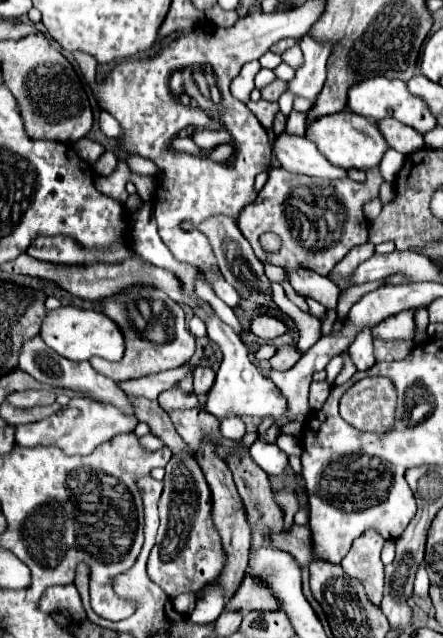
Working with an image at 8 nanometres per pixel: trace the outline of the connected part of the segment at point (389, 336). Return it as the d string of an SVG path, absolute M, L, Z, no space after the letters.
M407 309L383 319L377 327L373 327L371 335L373 339L383 339L383 341L413 339L415 337L415 309Z

